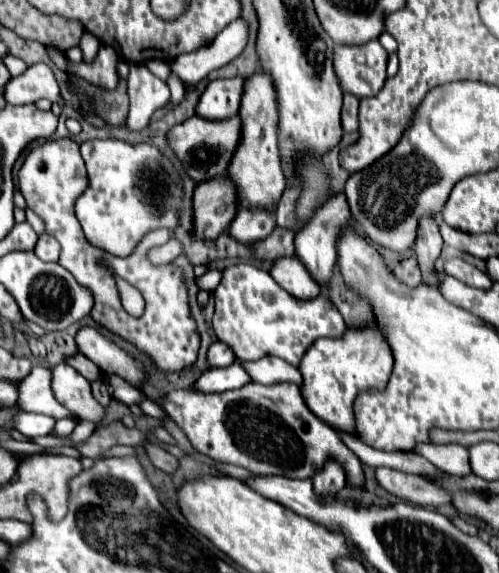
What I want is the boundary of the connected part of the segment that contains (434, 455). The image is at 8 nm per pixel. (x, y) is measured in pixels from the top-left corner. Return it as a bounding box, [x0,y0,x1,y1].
[414,444,472,478]

